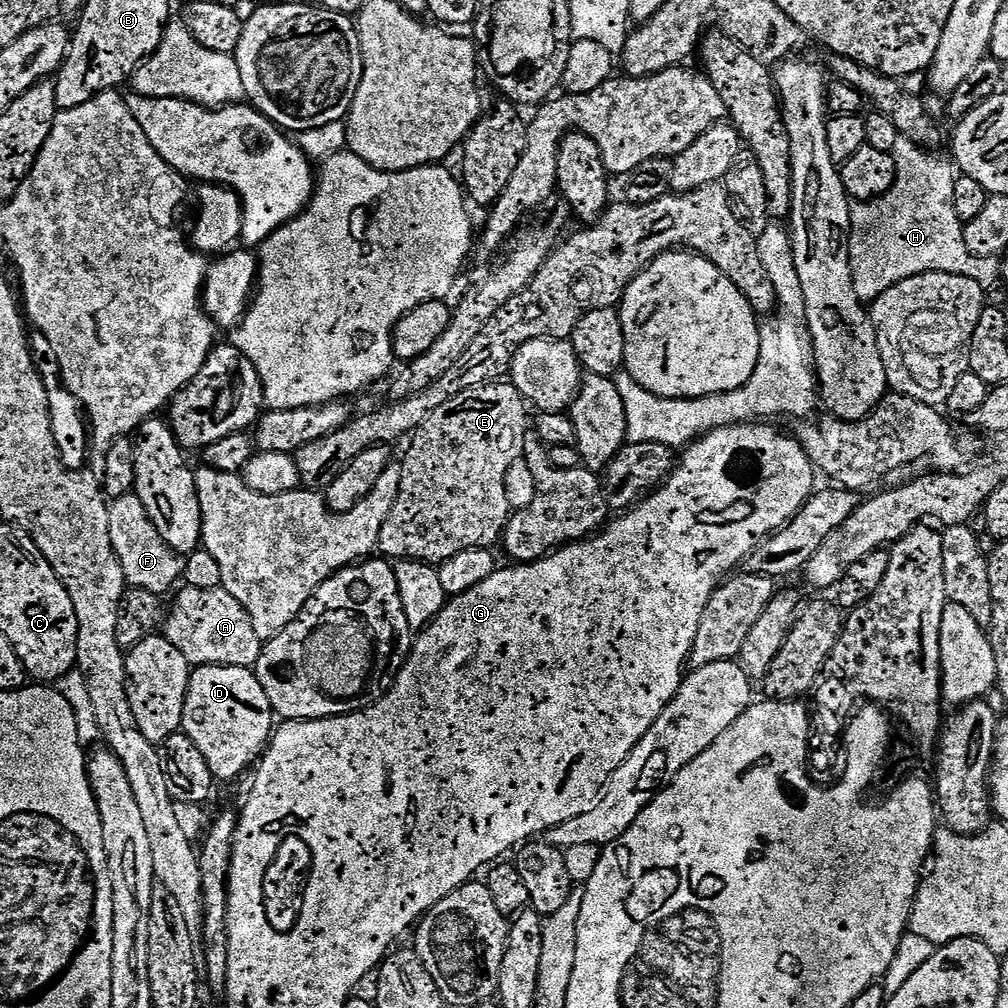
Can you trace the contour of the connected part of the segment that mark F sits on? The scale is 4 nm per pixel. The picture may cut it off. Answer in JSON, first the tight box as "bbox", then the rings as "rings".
{"bbox":[108,494,182,594],"rings":[[[129,494],[109,503],[108,517],[110,542],[122,566],[125,585],[157,594],[165,594],[164,592],[168,591],[171,593],[181,583],[182,560],[166,546],[166,542],[162,542],[154,522],[150,522],[150,514],[146,514],[146,506],[142,506],[136,495]]]}

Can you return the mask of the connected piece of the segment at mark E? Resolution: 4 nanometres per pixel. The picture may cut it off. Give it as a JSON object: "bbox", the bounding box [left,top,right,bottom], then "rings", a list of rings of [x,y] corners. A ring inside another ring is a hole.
{"bbox":[379,382,530,566],"rings":[[[510,382],[480,384],[476,388],[471,388],[450,398],[450,402],[446,402],[446,406],[438,406],[438,410],[434,410],[434,414],[430,414],[430,418],[426,418],[410,437],[412,445],[409,446],[408,453],[404,456],[404,464],[399,465],[401,486],[397,492],[393,509],[390,510],[389,516],[381,528],[379,551],[381,548],[385,552],[381,553],[393,561],[421,560],[427,564],[439,566],[445,564],[450,558],[454,558],[454,554],[462,554],[462,550],[495,549],[495,544],[497,547],[504,539],[504,527],[508,525],[509,515],[513,511],[510,502],[506,502],[506,470],[510,470],[510,466],[514,466],[514,462],[524,455],[524,439],[530,430],[530,416],[528,420],[527,411],[529,412],[529,409],[526,407],[524,397]]]}

